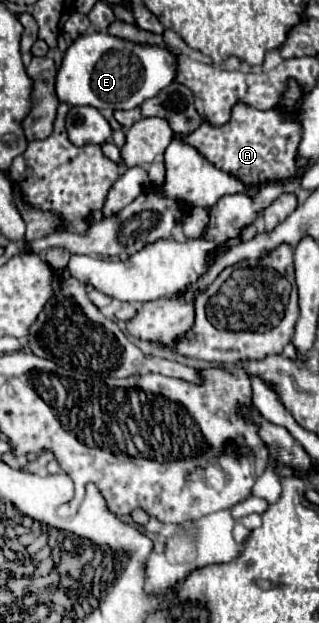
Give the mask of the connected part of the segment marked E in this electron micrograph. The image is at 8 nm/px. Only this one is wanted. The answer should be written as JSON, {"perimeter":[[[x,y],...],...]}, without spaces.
{"perimeter":[[[106,32],[82,34],[64,54],[56,78],[56,96],[70,106],[94,106],[98,110],[136,108],[176,78],[176,68],[168,68],[166,58],[168,48],[156,44],[136,44]]]}

